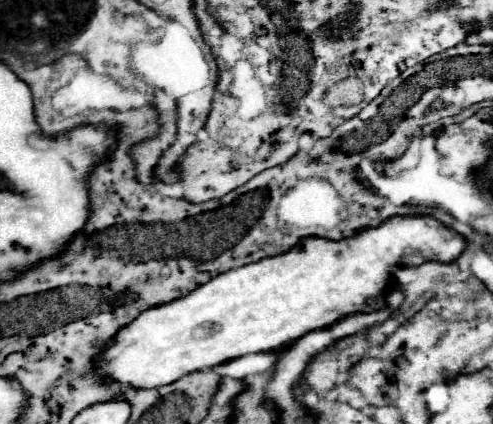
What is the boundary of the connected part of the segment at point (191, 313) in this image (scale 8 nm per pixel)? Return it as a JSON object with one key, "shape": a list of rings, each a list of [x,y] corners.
{"shape":[[[393,217],[389,225],[369,229],[369,233],[357,233],[357,237],[351,237],[349,241],[307,237],[289,253],[231,269],[197,285],[175,301],[141,311],[139,317],[123,325],[113,341],[97,353],[93,359],[93,373],[107,383],[117,381],[131,385],[133,389],[149,389],[175,383],[187,373],[215,367],[249,353],[279,351],[279,347],[293,343],[309,331],[323,329],[349,313],[379,309],[389,291],[389,275],[395,265],[421,265],[421,261],[449,263],[455,261],[463,249],[465,241],[461,241],[461,235],[431,217]]]}

